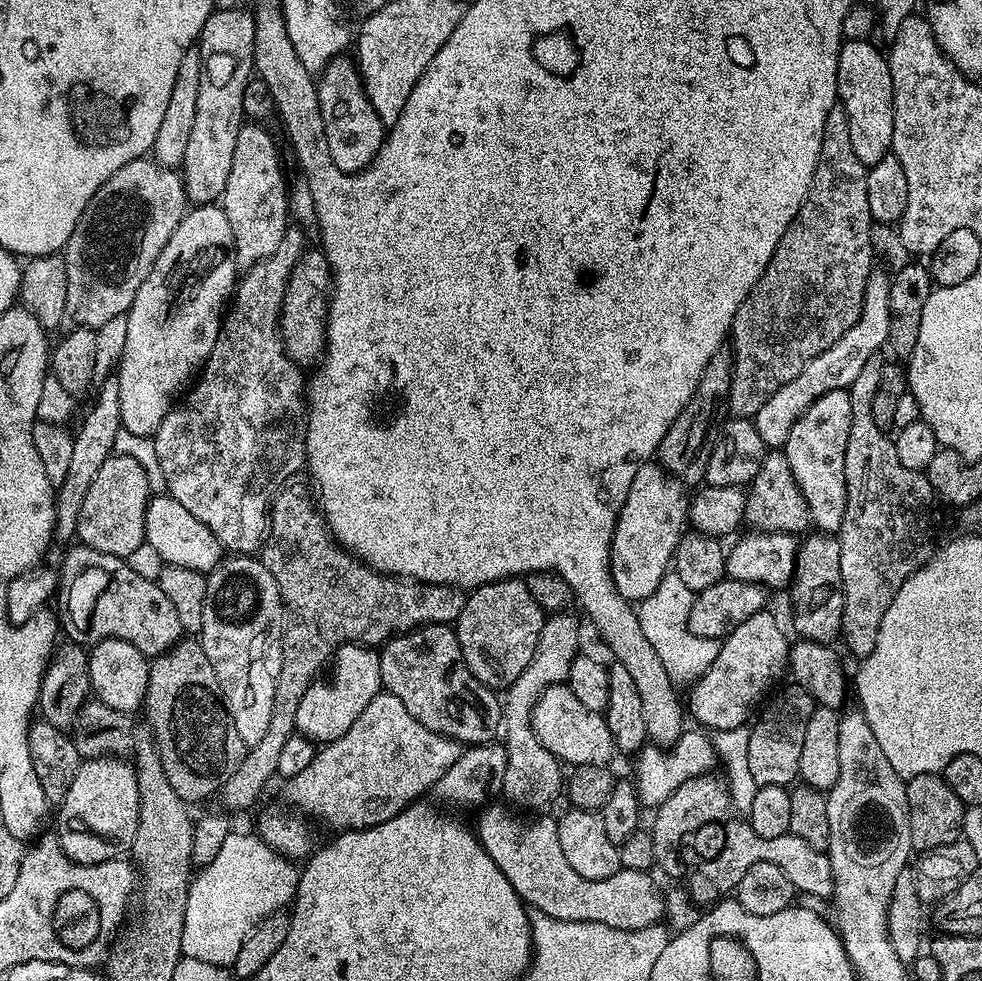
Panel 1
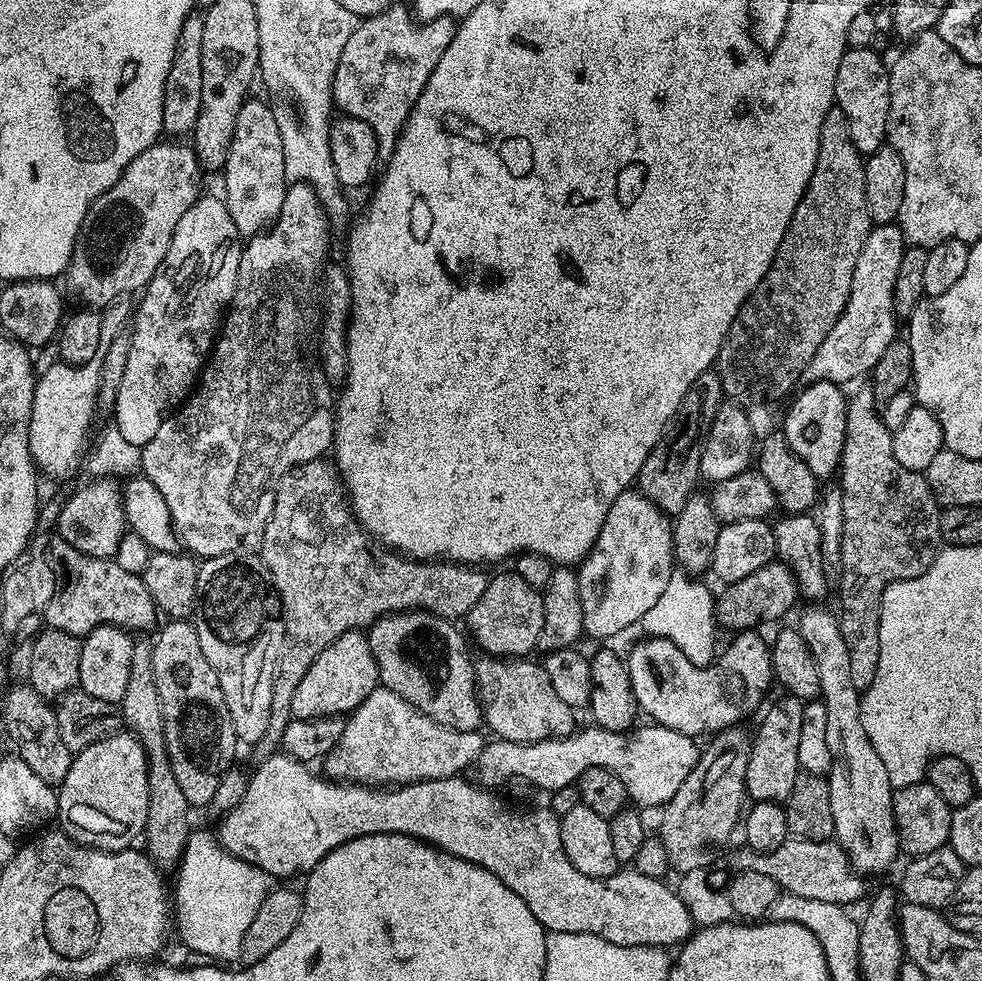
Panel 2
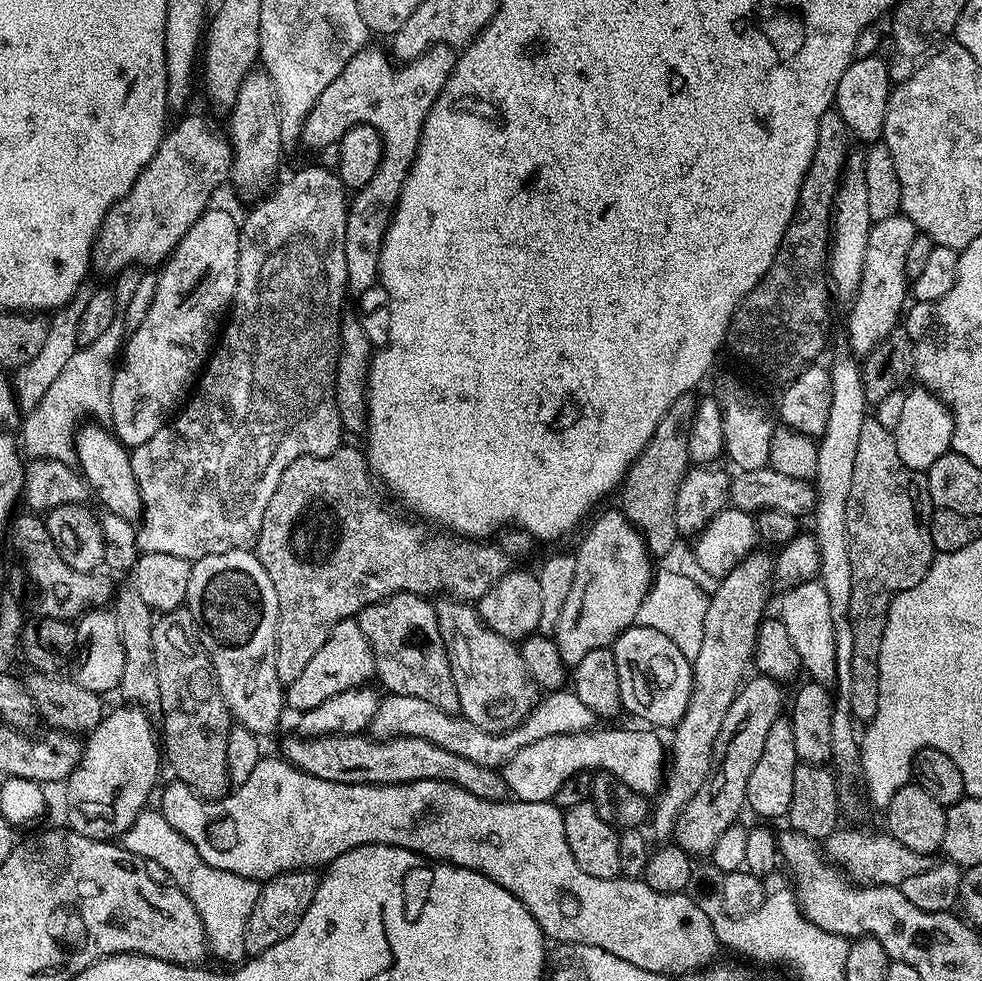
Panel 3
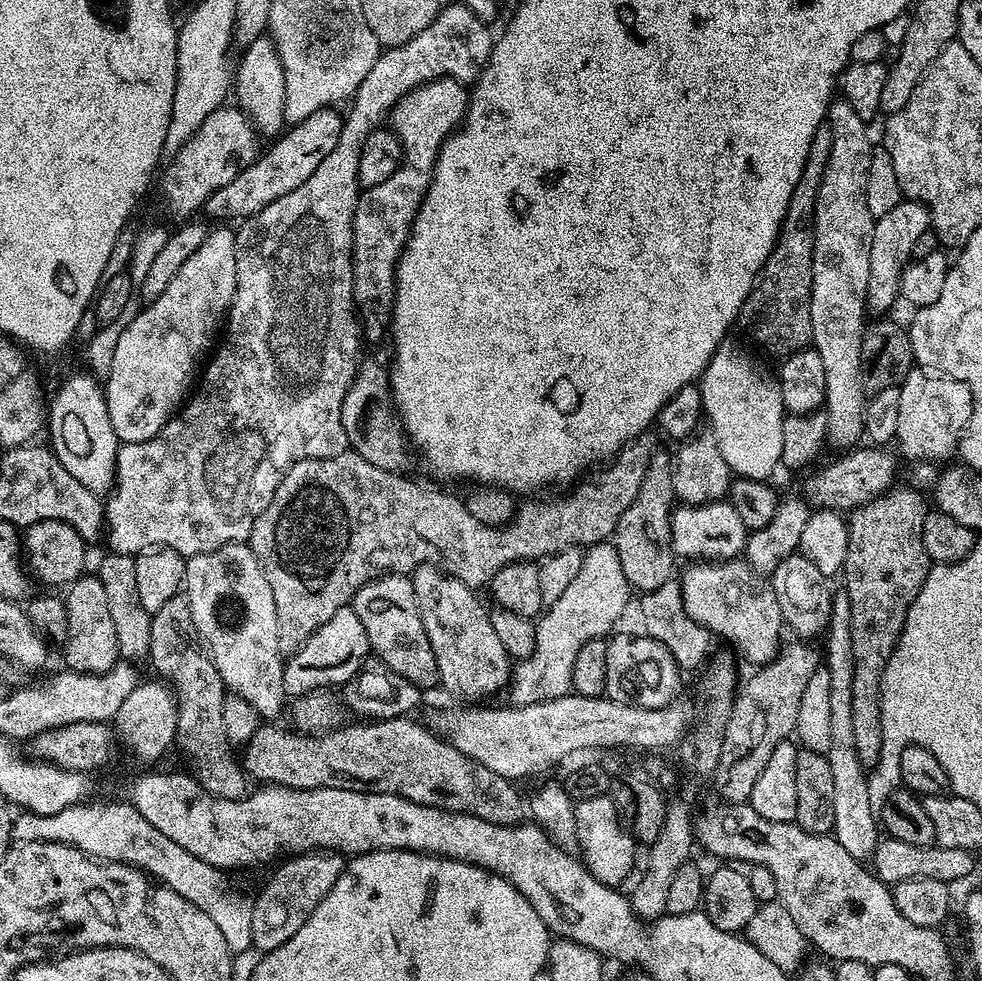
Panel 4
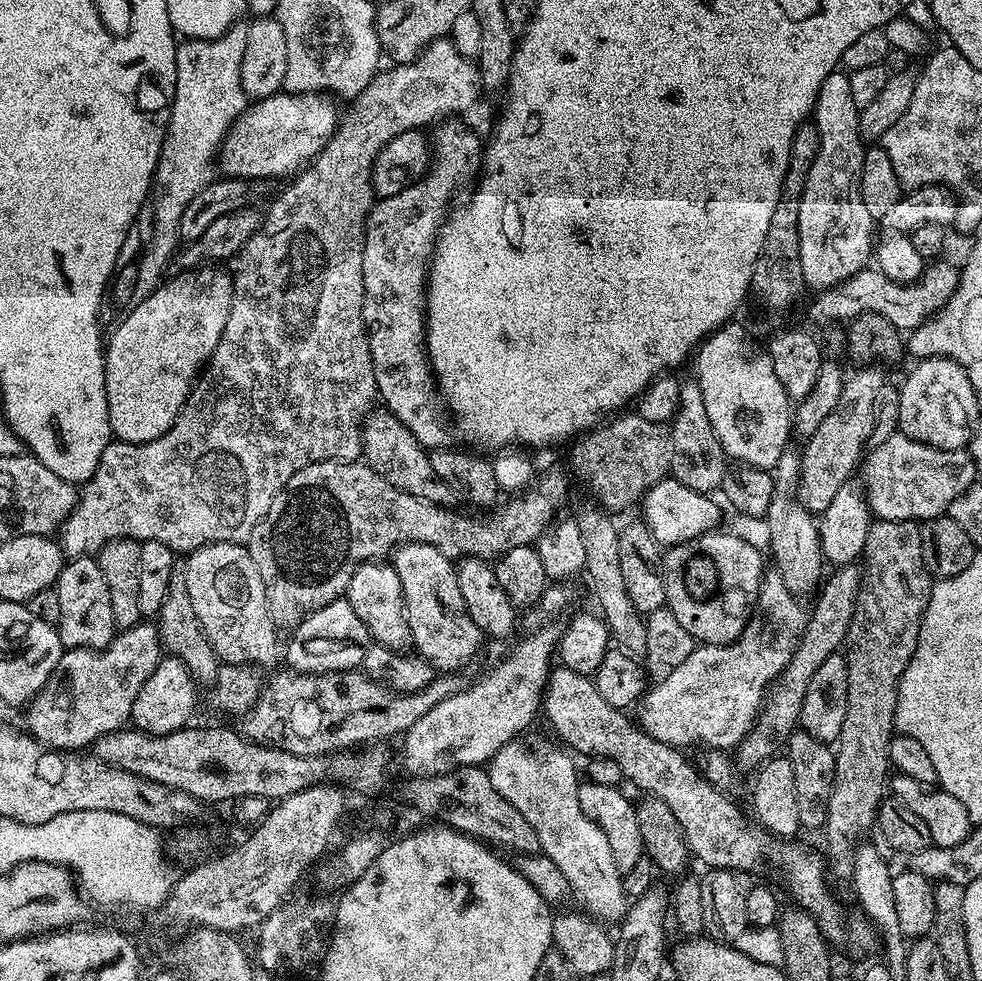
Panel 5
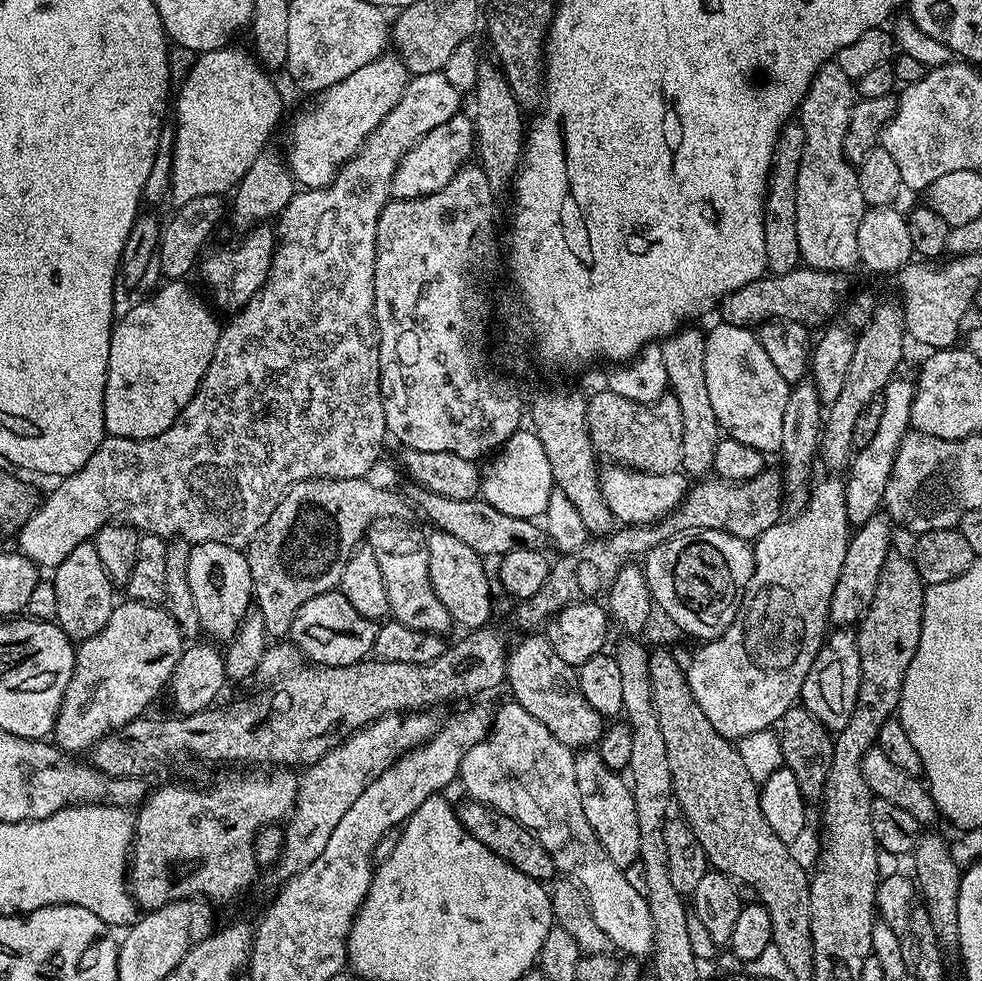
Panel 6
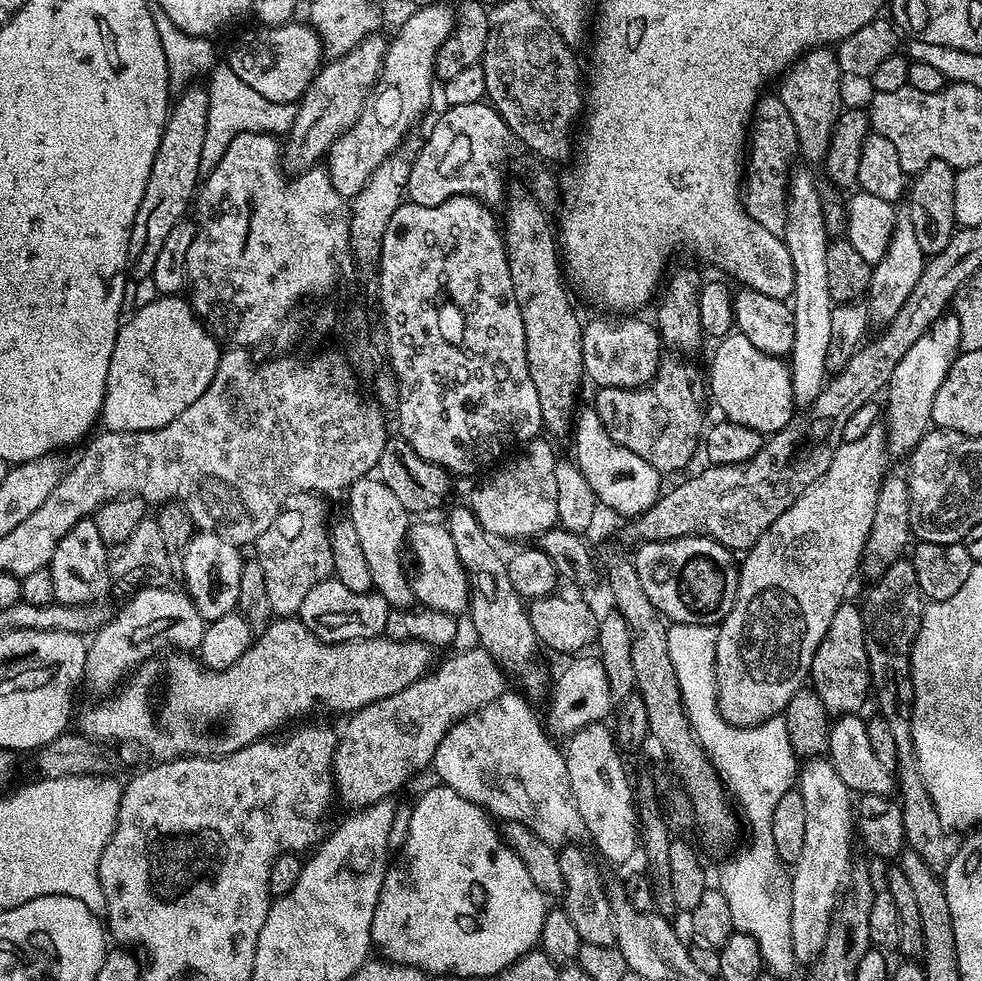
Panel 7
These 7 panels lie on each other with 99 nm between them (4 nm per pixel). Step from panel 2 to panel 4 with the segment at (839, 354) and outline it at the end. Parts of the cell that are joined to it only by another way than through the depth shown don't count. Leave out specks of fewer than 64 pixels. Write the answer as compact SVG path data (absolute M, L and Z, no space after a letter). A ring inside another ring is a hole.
M901 199L894 210L875 217L872 225L872 245L870 246L870 282L868 283L867 311L884 314L892 303L897 303L900 294L900 272L909 263L911 246L923 232L929 231L930 217L927 208L917 200Z

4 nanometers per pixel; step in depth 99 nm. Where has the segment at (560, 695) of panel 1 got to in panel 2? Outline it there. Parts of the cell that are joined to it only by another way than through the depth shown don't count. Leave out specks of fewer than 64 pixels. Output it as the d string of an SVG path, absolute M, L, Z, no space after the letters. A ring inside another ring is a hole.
M481 655L475 661L476 670L476 696L480 699L480 715L483 723L488 724L493 737L530 744L542 742L552 737L568 736L577 727L577 713L558 694L554 694L554 686L550 686L550 678L546 678L543 663L532 661L532 658L501 658L499 656Z

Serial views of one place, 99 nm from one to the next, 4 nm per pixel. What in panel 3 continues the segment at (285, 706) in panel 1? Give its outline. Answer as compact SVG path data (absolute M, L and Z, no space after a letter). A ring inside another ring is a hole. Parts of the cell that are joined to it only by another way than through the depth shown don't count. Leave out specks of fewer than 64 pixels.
M341 446L329 456L300 456L290 466L286 466L286 474L282 474L282 482L278 482L278 490L274 490L274 498L270 498L270 506L266 506L266 514L262 518L260 533L254 541L256 557L262 562L266 574L270 574L270 582L274 582L274 594L278 594L278 626L276 627L276 669L278 682L289 685L302 674L303 668L318 654L322 642L330 638L330 630L338 626L338 622L359 617L362 609L374 602L393 596L396 592L409 592L415 596L425 598L444 597L465 602L478 602L491 588L510 571L510 557L499 543L485 542L480 538L457 536L448 530L441 530L431 523L420 518L409 518L407 515L399 516L390 505L384 501L385 493L381 485L374 479L363 451L356 448Z

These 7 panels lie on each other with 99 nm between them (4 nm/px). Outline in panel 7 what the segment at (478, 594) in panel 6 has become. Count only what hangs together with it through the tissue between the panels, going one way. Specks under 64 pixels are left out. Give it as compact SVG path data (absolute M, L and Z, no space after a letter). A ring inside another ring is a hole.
M428 518L421 520L424 520L421 524L413 523L409 527L406 541L412 595L425 608L459 617L468 611L468 575L462 562L458 562L458 552L454 550L454 540L447 527L443 523L431 524Z

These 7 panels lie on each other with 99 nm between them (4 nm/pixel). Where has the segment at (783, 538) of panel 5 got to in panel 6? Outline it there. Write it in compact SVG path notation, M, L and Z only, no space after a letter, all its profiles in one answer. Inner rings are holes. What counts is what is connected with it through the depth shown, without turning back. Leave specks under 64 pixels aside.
M811 382L791 385L786 398L786 410L782 417L782 446L778 453L784 459L782 479L784 481L784 503L789 513L795 514L808 502L810 483L808 475L812 472L812 459L815 461L820 447L822 431L822 401Z

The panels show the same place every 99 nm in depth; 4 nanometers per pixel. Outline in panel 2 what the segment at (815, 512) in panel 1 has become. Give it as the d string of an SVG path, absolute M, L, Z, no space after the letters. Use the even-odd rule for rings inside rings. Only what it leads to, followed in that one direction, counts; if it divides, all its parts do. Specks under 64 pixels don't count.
M823 380L813 384L804 384L791 397L791 400L792 405L789 406L788 413L784 416L784 425L782 425L790 450L798 454L798 458L802 458L806 466L810 466L810 474L814 474L817 481L825 482L824 480L830 479L831 476L833 479L839 473L842 450L846 442L848 401L845 389L841 385Z

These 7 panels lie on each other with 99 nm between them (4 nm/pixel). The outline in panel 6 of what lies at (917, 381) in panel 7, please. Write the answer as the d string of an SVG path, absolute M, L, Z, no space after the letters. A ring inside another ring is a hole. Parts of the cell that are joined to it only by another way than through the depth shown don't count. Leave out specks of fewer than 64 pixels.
M911 379L893 380L884 387L882 401L884 408L879 409L878 422L871 429L872 437L864 444L864 449L857 451L850 461L850 471L844 480L844 493L846 494L846 510L848 511L849 525L859 526L865 524L872 516L881 511L884 503L886 482L890 482L890 470L894 466L894 458L902 438L910 430L910 406L914 402L916 385Z

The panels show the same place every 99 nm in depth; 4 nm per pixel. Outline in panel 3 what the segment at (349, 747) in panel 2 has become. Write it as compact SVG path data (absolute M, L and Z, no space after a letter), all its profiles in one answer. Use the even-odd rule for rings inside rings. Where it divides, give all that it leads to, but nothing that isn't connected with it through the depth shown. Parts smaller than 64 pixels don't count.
M561 690L559 692L549 692L537 703L532 713L524 719L523 724L518 724L506 732L487 732L474 722L464 719L459 714L443 712L438 710L438 706L430 706L430 702L422 702L422 698L410 698L409 696L385 695L378 706L378 714L374 714L371 735L376 738L391 738L393 736L413 736L422 738L426 742L434 742L434 746L442 746L442 750L450 750L450 754L462 754L462 758L470 758L470 762L478 762L478 766L499 769L518 750L522 750L532 742L537 742L540 738L547 738L551 735L570 734L571 732L587 732L597 723L598 717L591 712L583 702L578 702L576 693L571 690Z

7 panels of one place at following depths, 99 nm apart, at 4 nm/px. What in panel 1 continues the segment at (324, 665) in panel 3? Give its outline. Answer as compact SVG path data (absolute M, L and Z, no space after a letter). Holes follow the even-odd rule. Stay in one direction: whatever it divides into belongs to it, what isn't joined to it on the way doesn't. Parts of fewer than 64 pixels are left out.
M341 644L336 649L327 672L328 680L313 680L306 694L302 694L296 715L296 732L315 740L320 746L342 738L342 734L346 734L346 730L350 730L350 726L358 722L358 714L362 714L362 710L366 710L370 702L374 702L374 698L380 695L384 687L380 653L372 646Z

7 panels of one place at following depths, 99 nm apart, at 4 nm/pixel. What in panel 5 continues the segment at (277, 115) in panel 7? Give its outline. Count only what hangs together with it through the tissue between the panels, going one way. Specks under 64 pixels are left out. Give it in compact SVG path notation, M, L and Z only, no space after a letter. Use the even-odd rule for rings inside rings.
M244 20L233 24L219 40L185 39L177 45L175 96L150 189L152 232L142 258L136 262L138 277L129 300L133 307L145 301L163 281L180 242L182 213L190 199L212 182L224 135L248 106L248 97L241 84L248 25Z

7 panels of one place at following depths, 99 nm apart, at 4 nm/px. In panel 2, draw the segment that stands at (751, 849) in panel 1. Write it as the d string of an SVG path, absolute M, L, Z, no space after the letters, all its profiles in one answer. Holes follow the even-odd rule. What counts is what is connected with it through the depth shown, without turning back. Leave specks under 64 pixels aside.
M790 838L778 846L778 850L753 852L743 850L732 856L733 869L751 870L758 874L767 874L787 895L798 898L815 898L817 902L834 902L849 906L855 900L863 901L865 877L857 872L852 860L842 850L835 839L802 840Z

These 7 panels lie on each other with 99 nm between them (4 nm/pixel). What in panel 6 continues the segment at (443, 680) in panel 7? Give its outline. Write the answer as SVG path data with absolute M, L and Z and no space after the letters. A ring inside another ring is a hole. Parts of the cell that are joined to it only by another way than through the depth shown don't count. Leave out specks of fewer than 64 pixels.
M428 710L389 714L378 718L372 724L357 728L351 734L345 735L336 745L313 764L303 769L296 785L296 807L292 809L283 825L284 843L282 855L278 860L281 877L296 876L318 854L334 834L334 826L346 815L346 810L354 806L358 794L378 778L392 763L405 752L425 744L436 733L438 720L432 717Z

